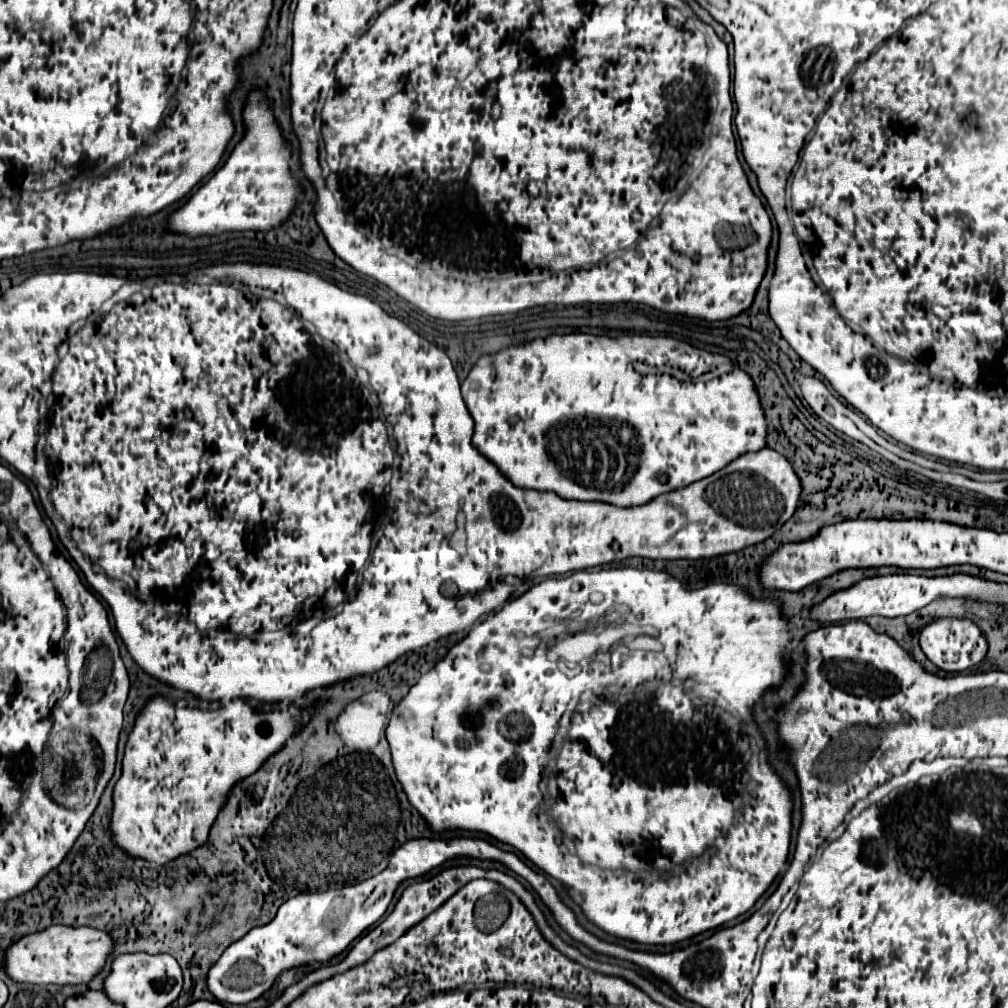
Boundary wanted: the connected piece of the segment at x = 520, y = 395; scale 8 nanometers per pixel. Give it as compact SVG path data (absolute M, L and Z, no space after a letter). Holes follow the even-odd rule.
M573 331L569 334L551 334L547 338L537 338L519 346L509 346L495 354L481 356L471 368L465 382L461 384L461 394L467 404L469 414L475 420L473 446L479 450L479 454L483 454L489 462L493 462L499 468L499 472L517 488L555 492L557 496L567 498L567 500L605 502L605 504L613 504L621 508L643 506L661 494L679 490L681 486L689 486L701 478L707 478L709 474L715 474L717 470L723 470L729 462L737 460L741 454L757 452L765 448L767 424L765 424L763 406L761 406L761 400L759 400L759 394L755 390L751 376L743 372L741 368L737 368L727 356L699 350L687 342L665 335L628 333L623 334L621 338L609 338L605 335L597 336ZM635 362L643 362L651 370L635 370L633 368Z

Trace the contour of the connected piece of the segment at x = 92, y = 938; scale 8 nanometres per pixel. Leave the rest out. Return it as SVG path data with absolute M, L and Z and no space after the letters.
M51 926L43 932L23 936L5 952L5 972L15 982L29 984L59 984L77 986L89 984L105 966L105 960L113 952L113 940L107 932L95 928L71 928Z

